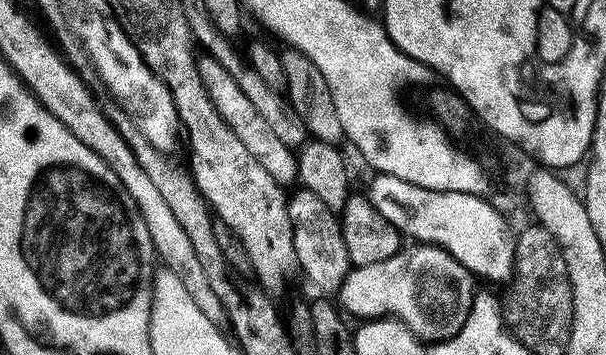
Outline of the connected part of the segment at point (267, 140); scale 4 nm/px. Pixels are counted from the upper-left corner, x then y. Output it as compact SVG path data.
M207 54L199 59L198 69L206 86L206 92L210 95L210 100L222 115L226 125L234 131L236 138L240 138L240 142L244 142L248 154L252 154L252 158L256 158L256 162L260 162L260 166L264 166L264 170L268 170L268 174L272 174L272 178L277 184L297 185L299 183L298 160L295 153L288 146L284 146L284 142L280 142L280 137L273 132L272 126L268 122L264 122L260 110L256 110L256 106L252 106L252 102L248 102L244 90L240 90L240 86L236 86L236 82L228 74L228 70L224 70L224 66L220 66L220 62L216 62Z

